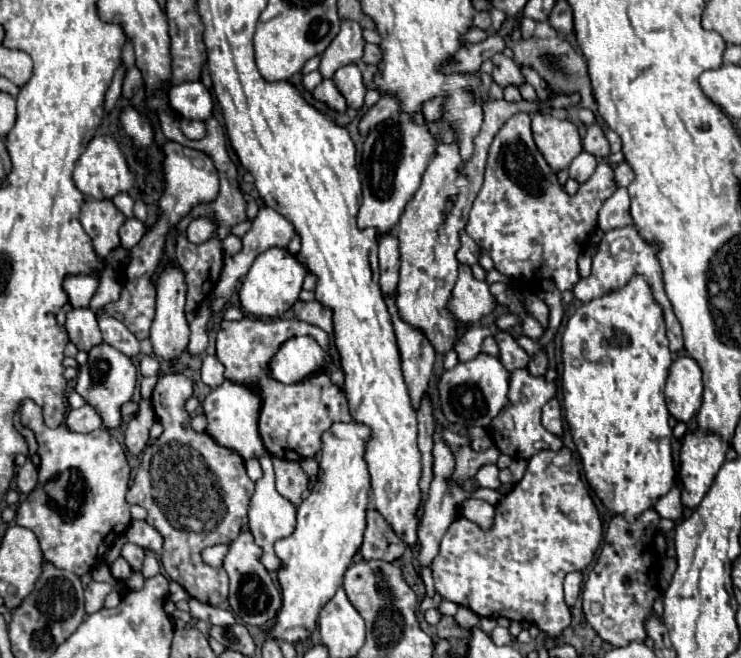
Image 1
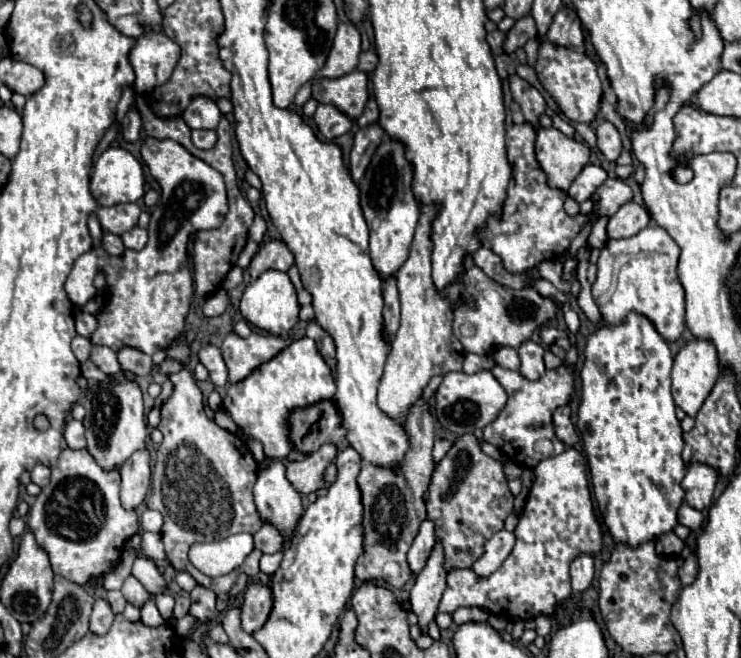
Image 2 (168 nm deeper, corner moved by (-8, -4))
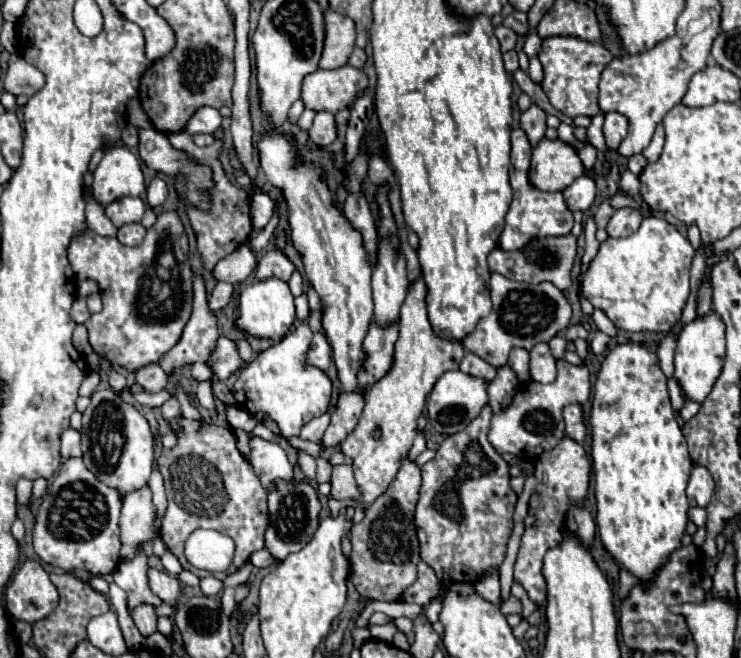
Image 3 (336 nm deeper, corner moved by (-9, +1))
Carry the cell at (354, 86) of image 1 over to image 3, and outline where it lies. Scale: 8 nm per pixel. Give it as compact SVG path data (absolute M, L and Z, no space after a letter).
M341 66L337 70L317 70L303 80L305 108L315 112L341 112L363 96L367 90L367 74L353 66Z

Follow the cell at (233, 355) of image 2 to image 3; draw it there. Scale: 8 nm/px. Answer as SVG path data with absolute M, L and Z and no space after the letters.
M220 336L217 340L217 348L209 360L211 370L215 372L215 376L219 380L227 380L231 374L235 374L237 370L243 368L243 360L237 352L237 346L233 340L229 340L225 336Z

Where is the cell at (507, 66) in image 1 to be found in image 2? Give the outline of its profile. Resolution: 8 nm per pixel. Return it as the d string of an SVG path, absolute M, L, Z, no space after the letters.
M518 75L510 77L510 91L512 91L514 101L520 103L526 123L532 125L534 129L538 129L540 127L538 119L546 111L546 103L544 103L542 95L532 85L526 85L526 81L522 81Z

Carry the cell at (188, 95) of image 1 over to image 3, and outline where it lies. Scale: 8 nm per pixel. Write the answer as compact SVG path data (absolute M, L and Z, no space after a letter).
M203 106L191 116L191 120L187 124L187 132L189 134L215 134L221 128L221 120L223 118L221 118L219 110L211 108L211 106Z

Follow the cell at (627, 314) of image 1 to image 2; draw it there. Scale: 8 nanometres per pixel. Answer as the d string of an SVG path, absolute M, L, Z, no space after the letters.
M630 313L630 317L626 319L626 323L620 325L604 325L598 331L594 331L588 337L586 343L586 363L582 367L582 403L578 407L578 431L582 433L582 443L584 443L584 451L587 459L588 471L592 491L598 509L602 513L604 525L608 527L612 539L616 543L624 543L628 547L638 547L646 541L654 541L660 535L672 531L678 525L678 507L684 501L684 489L680 487L684 475L686 475L686 465L682 461L682 449L684 449L684 441L682 441L682 429L680 429L680 421L676 419L676 405L670 393L670 369L672 369L672 353L666 345L666 341L656 333L656 329L650 325L650 321L638 313Z

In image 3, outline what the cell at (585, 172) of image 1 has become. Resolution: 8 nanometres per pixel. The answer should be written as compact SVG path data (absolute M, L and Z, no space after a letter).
M579 176L563 190L569 210L587 210L595 200L595 180L591 176Z

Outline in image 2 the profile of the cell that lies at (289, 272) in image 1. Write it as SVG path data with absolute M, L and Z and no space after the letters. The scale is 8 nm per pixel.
M282 271L262 273L256 281L252 281L244 289L244 295L240 301L240 311L242 311L242 317L256 329L268 331L272 335L286 335L296 325L298 311L300 311L296 291L294 291L294 285L292 285L288 273L282 273Z

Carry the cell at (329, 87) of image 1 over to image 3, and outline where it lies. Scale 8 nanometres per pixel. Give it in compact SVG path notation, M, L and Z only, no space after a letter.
M317 112L313 126L309 128L309 138L317 146L329 146L337 138L337 124L335 114L331 112Z

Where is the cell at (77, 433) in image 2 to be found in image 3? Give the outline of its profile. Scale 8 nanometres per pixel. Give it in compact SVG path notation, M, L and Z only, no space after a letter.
M67 428L61 434L61 456L71 458L71 456L81 456L81 434L73 428Z

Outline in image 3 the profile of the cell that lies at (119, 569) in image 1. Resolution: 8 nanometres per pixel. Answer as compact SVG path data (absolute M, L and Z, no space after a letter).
M139 604L131 610L131 616L135 620L135 626L139 628L139 632L143 636L155 632L157 628L157 614L155 614L155 608L151 604Z

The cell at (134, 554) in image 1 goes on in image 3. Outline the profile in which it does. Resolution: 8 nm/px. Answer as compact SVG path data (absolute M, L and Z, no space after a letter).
M149 568L147 576L149 576L149 588L153 594L157 594L167 604L177 604L179 580L175 576L169 576L167 572L161 572L157 568Z

